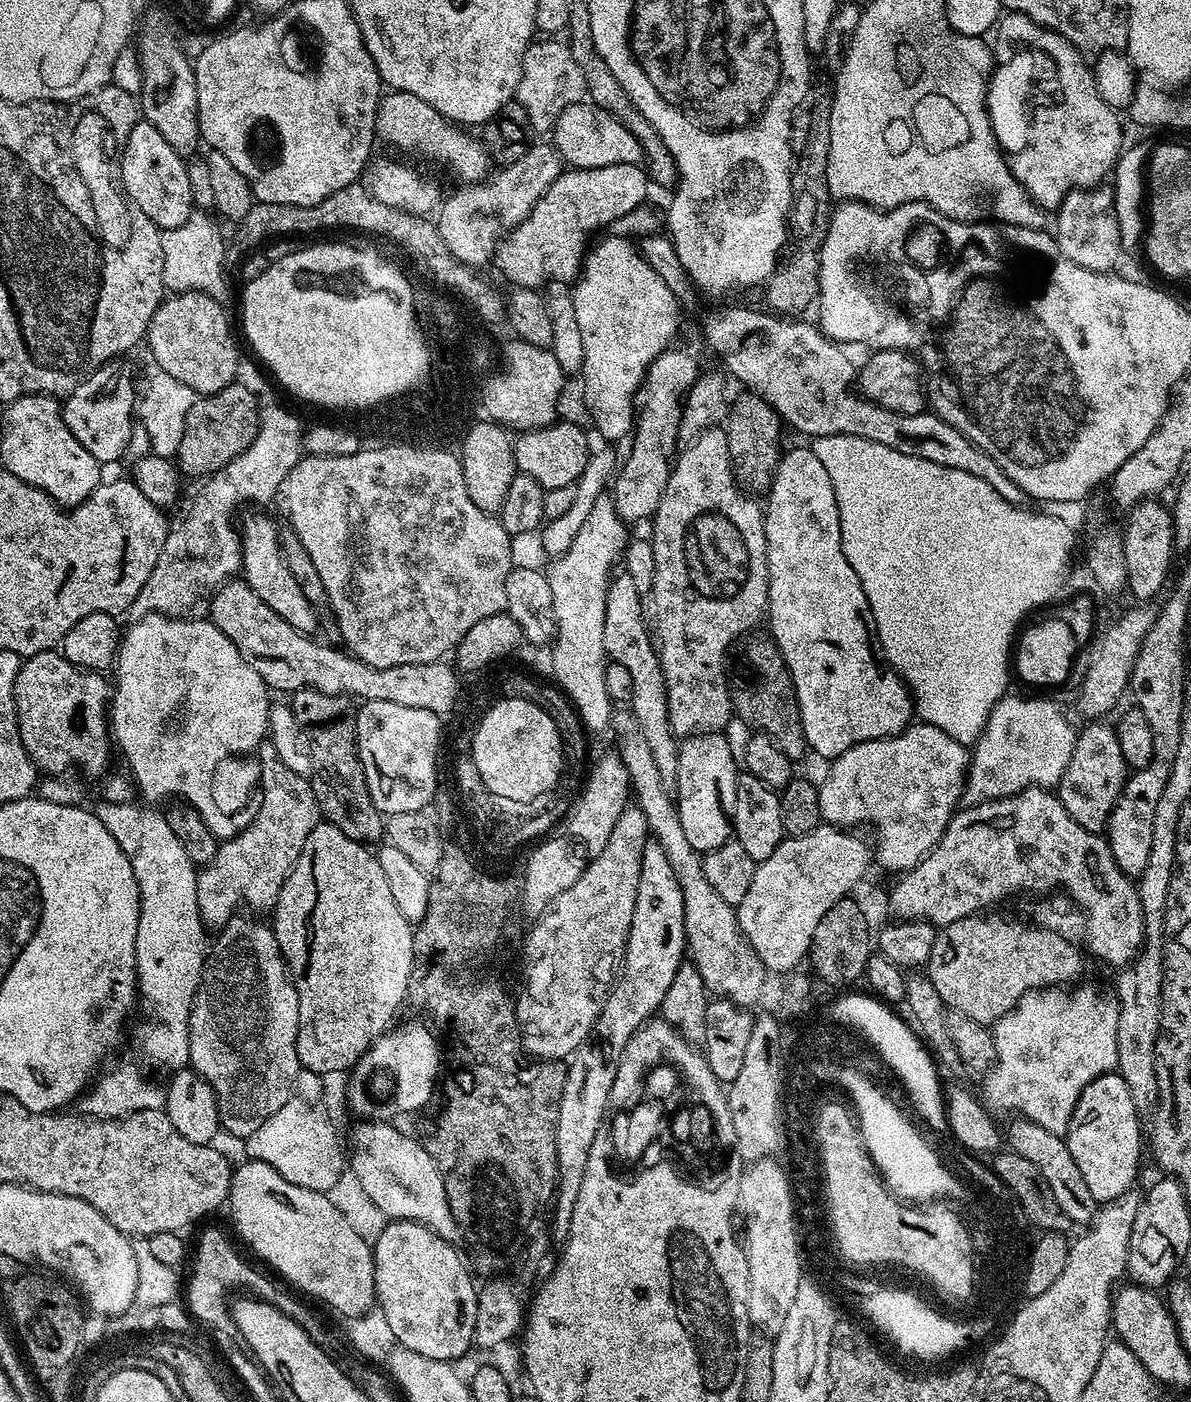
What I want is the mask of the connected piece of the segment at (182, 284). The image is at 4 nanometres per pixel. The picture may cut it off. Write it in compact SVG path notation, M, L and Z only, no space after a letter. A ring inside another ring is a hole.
M206 212L193 213L191 219L187 220L178 228L168 228L161 233L163 242L163 266L162 278L167 291L178 292L205 292L216 300L223 301L228 292L228 286L222 276L226 269L226 240L222 238L222 232L217 224Z

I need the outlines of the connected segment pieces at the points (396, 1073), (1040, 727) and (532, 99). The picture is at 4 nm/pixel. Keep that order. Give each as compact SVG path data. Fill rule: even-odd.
M399 1024L372 1043L347 1077L348 1108L361 1121L395 1121L395 1116L418 1111L432 1096L440 1072L440 1048L426 1025Z
M1004 696L1000 701L995 701L982 734L970 748L968 779L964 782L963 803L981 804L983 800L1013 796L1027 788L1051 789L1059 785L1062 774L1066 770L1066 762L1070 762L1077 731L1077 725L1072 725L1068 721L1067 714L1052 700L1027 700L1024 696Z
M540 38L528 45L522 58L522 78L516 87L515 103L526 110L533 129L537 133L551 133L556 119L572 104L581 103L585 99L584 79L578 62L574 62L574 54L570 54L567 43L556 38Z

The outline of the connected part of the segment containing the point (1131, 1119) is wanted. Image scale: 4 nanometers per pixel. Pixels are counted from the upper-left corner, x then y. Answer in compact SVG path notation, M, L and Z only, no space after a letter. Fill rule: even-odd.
M1116 1072L1094 1078L1082 1090L1068 1123L1066 1139L1074 1163L1082 1170L1082 1179L1098 1202L1133 1191L1132 1183L1140 1172L1140 1120L1134 1098L1130 1098L1126 1082Z

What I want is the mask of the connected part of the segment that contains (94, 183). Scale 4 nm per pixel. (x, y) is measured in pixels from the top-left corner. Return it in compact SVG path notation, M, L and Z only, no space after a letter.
M87 112L82 114L82 118L78 118L72 139L74 166L82 182L86 182L86 190L90 194L90 206L96 219L96 235L106 246L118 249L124 248L126 242L130 242L134 223L134 208L124 191L124 179L120 176L121 155L109 120L102 118L102 114L97 112Z

